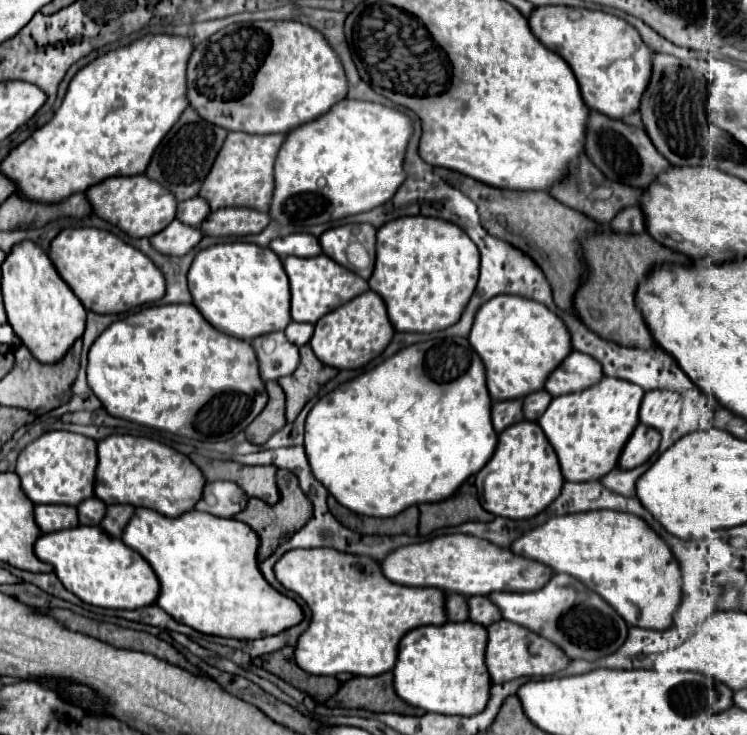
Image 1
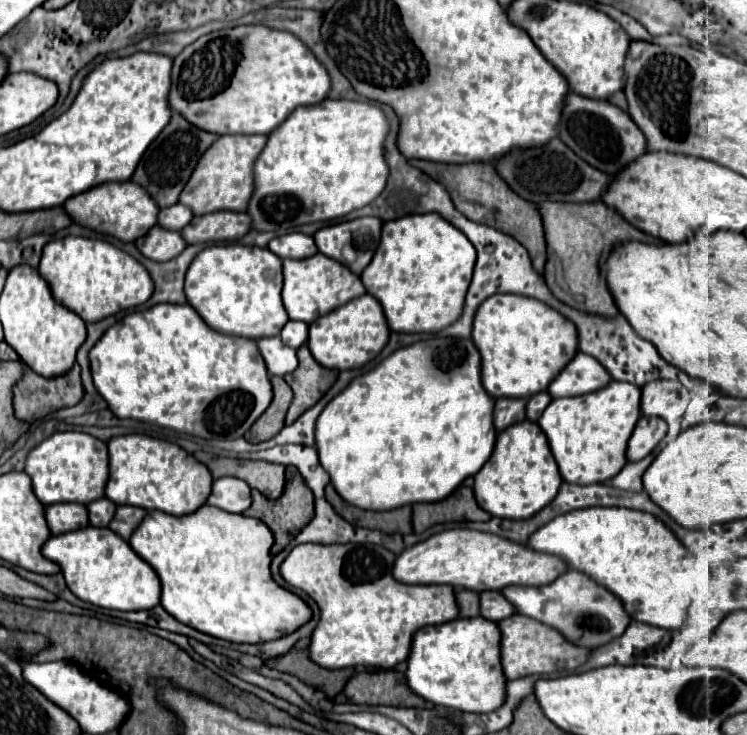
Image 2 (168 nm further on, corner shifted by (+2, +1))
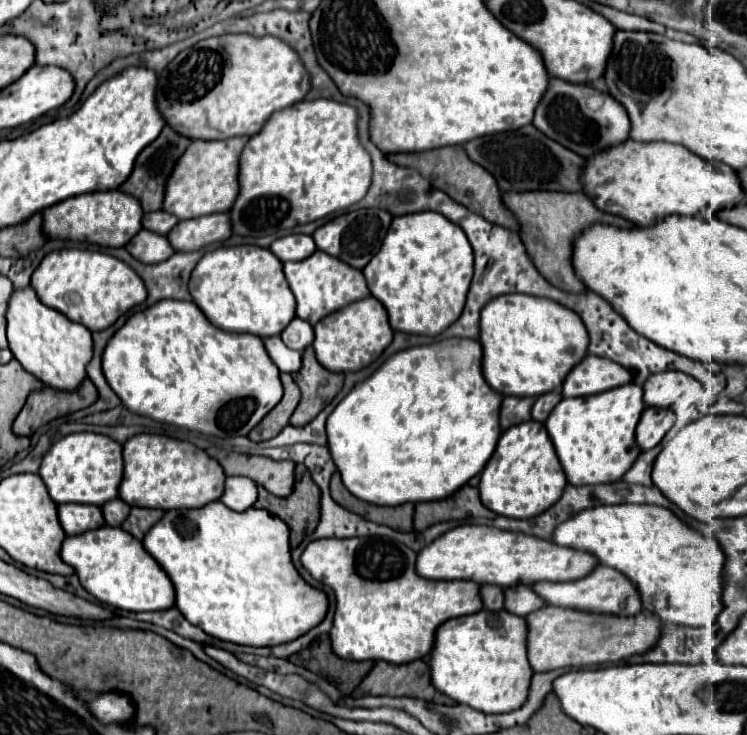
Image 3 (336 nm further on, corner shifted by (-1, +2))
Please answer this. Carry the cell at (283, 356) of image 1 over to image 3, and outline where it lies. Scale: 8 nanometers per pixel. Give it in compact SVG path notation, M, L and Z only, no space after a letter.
M267 337L265 341L265 349L269 353L269 357L273 359L273 363L279 367L279 371L285 371L285 373L295 373L301 369L301 353L299 351L293 351L289 349L281 337Z

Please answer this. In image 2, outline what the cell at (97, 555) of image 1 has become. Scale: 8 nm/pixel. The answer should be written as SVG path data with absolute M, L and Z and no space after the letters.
M86 526L50 536L42 546L42 554L60 566L68 588L84 602L112 610L144 610L160 604L160 580L156 572L110 528Z

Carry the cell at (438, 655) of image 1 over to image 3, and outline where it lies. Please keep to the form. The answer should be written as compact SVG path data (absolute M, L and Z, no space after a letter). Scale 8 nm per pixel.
M479 611L465 617L455 617L437 629L435 647L431 651L431 681L433 685L455 699L479 711L503 713L523 707L529 695L533 669L527 659L527 623L523 617L509 611Z

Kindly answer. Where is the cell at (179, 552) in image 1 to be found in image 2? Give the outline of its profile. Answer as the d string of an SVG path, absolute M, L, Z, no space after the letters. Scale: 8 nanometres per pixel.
M202 506L186 516L172 516L160 510L148 510L136 532L130 536L130 546L142 556L158 574L162 582L162 608L182 624L196 628L214 638L228 642L260 644L282 638L304 626L312 610L296 594L280 588L270 576L270 546L272 532L256 518L242 514L228 514L224 510Z

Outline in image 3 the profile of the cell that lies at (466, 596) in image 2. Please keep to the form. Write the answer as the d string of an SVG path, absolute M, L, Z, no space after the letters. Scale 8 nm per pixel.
M481 587L481 597L485 603L485 609L489 611L501 611L503 609L503 587Z

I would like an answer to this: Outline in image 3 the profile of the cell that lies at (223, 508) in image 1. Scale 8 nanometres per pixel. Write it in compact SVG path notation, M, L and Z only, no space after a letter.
M227 477L221 501L233 511L245 511L257 501L257 485L247 477Z

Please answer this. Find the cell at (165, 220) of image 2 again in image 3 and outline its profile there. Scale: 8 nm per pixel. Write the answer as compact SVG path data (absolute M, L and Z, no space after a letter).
M153 211L153 213L145 213L143 219L141 219L141 225L153 233L159 233L159 235L167 235L175 225L177 225L179 219L175 219L175 215L171 213L165 213L165 211Z

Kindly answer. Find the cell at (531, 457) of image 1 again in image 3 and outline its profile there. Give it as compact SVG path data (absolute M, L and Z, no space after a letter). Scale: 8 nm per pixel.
M527 421L509 427L501 435L495 453L481 473L479 491L483 505L497 515L529 519L547 511L563 495L565 485L567 479L545 425L539 421Z

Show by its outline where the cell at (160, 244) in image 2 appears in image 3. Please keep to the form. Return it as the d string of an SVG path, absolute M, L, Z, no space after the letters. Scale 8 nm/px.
M141 229L127 245L125 249L141 263L161 263L169 259L175 251L171 249L169 241L153 231Z

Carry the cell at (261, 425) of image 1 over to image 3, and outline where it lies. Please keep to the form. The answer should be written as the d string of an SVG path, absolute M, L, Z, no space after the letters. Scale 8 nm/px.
M281 373L281 383L285 389L283 399L279 401L275 411L271 411L271 415L267 415L267 419L263 419L263 423L259 423L259 427L255 427L255 431L249 433L251 441L271 439L289 423L289 417L293 415L299 399L301 399L301 393L299 393L299 387L295 385L295 381L291 379L289 373Z

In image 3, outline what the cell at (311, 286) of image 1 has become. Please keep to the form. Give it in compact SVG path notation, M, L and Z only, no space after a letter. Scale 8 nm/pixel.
M315 251L309 259L303 259L303 261L285 263L283 271L297 299L297 317L309 321L311 325L321 321L325 315L371 295L367 289L365 277L359 269L353 269L341 259L335 259L333 255L327 255L323 251Z

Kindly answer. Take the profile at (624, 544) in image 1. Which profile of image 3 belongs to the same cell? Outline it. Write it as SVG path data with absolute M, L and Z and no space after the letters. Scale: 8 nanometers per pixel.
M599 505L561 523L553 541L571 549L593 553L601 565L619 569L641 591L643 607L659 615L665 623L703 627L711 613L715 625L723 603L725 553L721 545L691 527L675 513L657 505Z

